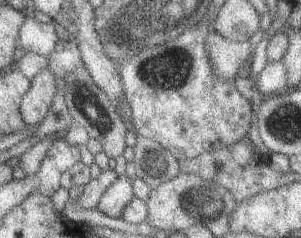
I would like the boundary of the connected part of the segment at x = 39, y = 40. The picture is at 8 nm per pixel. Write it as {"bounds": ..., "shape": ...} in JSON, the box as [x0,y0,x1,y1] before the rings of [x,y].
{"bounds":[16,17,58,57],"shape":[[[26,17],[18,28],[16,36],[16,47],[25,52],[31,52],[40,56],[47,57],[58,36],[54,32],[54,21],[40,23],[33,18]]]}

